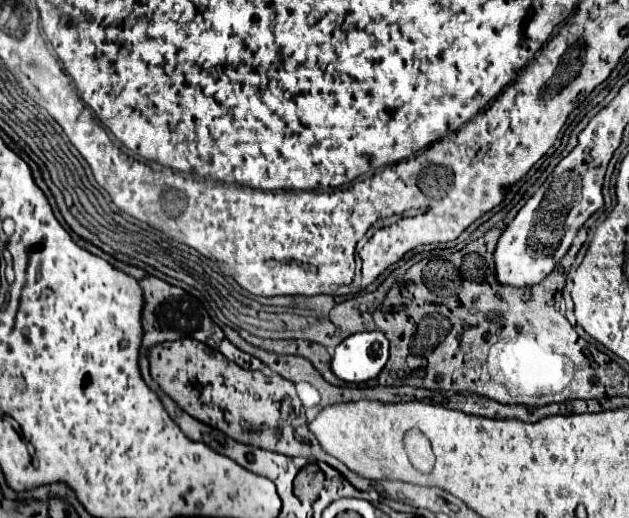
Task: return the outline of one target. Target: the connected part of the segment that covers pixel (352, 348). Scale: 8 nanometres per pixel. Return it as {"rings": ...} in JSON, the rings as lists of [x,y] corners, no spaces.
{"rings":[[[366,331],[350,335],[336,347],[330,369],[346,383],[364,383],[378,377],[386,361],[388,339],[380,331]]]}

